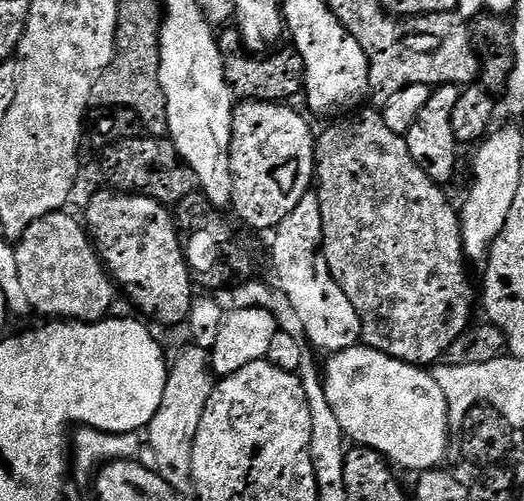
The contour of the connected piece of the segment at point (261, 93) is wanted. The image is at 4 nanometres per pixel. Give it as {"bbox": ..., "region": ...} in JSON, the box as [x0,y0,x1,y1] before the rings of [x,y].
{"bbox":[220,32,304,103],"region":[[[233,32],[230,33],[224,34],[223,37],[221,34],[220,48],[226,82],[230,92],[239,102],[273,101],[286,103],[291,100],[289,97],[296,96],[300,91],[303,92],[304,74],[302,60],[297,49],[293,47],[279,48],[277,51],[271,51],[265,55],[251,55],[240,44],[239,38]]]}

